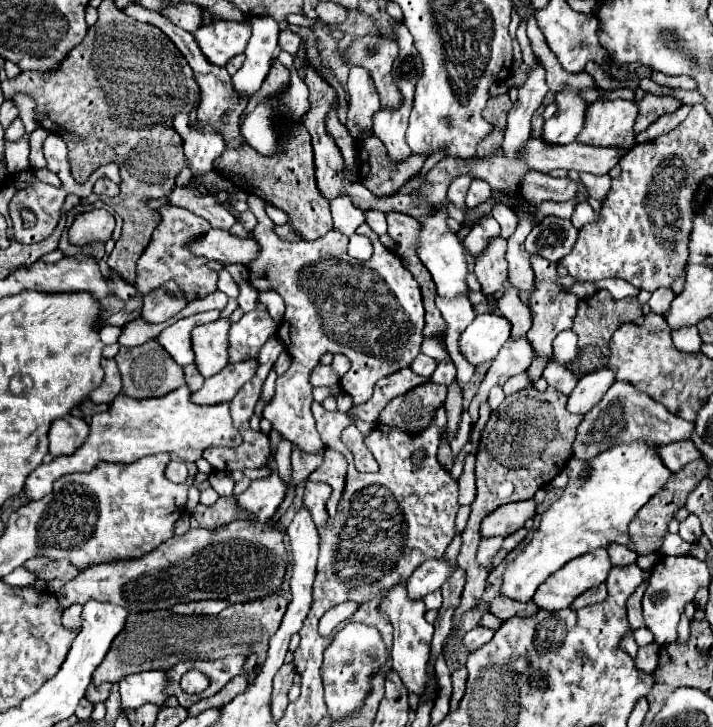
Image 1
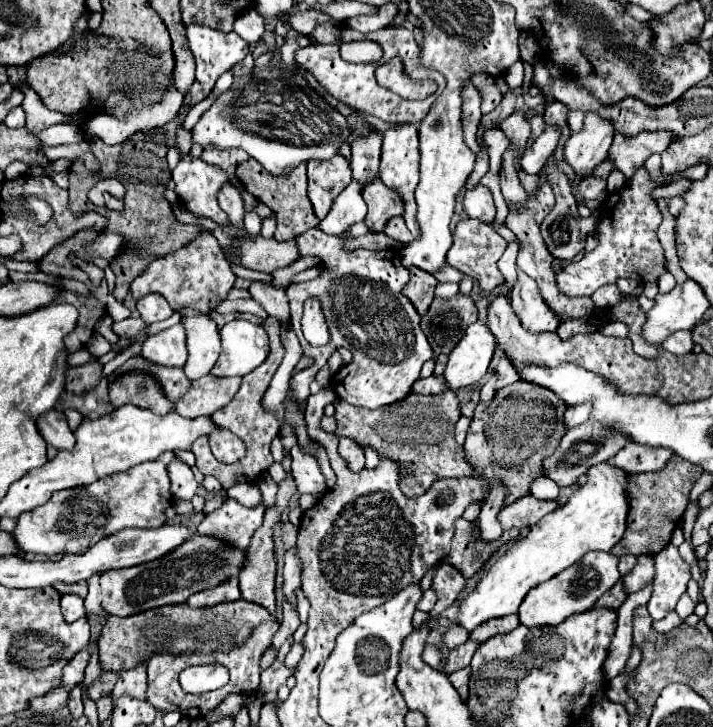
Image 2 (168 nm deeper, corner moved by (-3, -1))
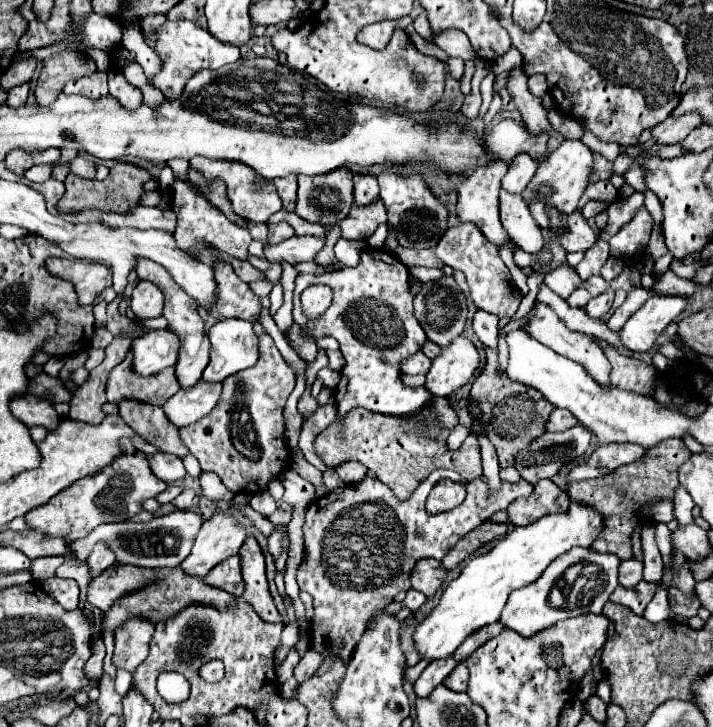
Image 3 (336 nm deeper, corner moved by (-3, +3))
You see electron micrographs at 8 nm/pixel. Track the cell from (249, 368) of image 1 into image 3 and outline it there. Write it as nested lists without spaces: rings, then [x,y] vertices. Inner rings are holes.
[[[199,380],[193,388],[185,388],[185,390],[181,388],[167,404],[163,404],[163,410],[177,428],[183,428],[209,414],[217,406],[217,400],[221,398],[221,390],[223,390],[221,382],[213,384]]]

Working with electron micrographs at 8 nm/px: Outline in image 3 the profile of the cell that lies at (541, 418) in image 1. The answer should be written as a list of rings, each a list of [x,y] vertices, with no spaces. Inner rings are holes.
[[[485,348],[487,350],[487,364],[483,372],[475,378],[473,388],[471,388],[471,404],[479,408],[479,416],[471,426],[471,434],[475,438],[487,436],[489,442],[495,446],[497,456],[499,456],[499,466],[507,468],[513,466],[515,454],[529,448],[529,444],[545,434],[545,424],[551,412],[555,410],[541,392],[535,388],[529,388],[525,384],[517,384],[505,376],[505,372],[497,370],[497,350],[495,348]]]

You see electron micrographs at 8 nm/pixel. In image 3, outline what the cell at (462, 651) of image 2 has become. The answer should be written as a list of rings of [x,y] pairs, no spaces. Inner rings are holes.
[[[447,656],[445,660],[433,660],[433,662],[421,672],[421,676],[417,678],[417,682],[415,682],[415,694],[417,694],[417,696],[429,696],[429,692],[431,692],[435,686],[439,686],[439,684],[445,680],[445,676],[447,676],[449,672],[453,672],[455,666],[457,666],[457,660],[455,660],[453,656]]]

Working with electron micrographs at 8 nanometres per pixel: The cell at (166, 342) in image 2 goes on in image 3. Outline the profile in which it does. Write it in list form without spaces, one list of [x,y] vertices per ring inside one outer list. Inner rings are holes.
[[[169,328],[151,330],[133,342],[133,368],[143,376],[151,376],[167,366],[175,366],[181,340]]]

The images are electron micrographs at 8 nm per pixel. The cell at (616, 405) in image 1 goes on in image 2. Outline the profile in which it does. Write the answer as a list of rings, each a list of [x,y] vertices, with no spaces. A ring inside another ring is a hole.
[[[587,420],[581,426],[565,432],[565,436],[561,438],[555,452],[543,460],[543,476],[551,478],[557,486],[571,486],[591,466],[609,460],[621,448],[623,448],[621,440],[613,440],[613,436],[609,436],[609,432],[605,432],[605,428],[597,428],[597,424],[593,424],[593,420]]]

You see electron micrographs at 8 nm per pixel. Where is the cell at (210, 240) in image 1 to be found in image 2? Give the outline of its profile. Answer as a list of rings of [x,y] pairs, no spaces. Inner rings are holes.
[[[255,236],[251,240],[241,238],[241,244],[237,244],[237,248],[245,248],[245,252],[241,252],[241,264],[259,272],[275,272],[279,268],[287,268],[301,258],[295,240],[277,242],[275,238],[267,240]]]

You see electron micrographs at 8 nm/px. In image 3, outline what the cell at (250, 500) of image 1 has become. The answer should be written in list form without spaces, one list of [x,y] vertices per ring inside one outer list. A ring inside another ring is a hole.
[[[215,510],[215,514],[201,526],[191,554],[181,562],[181,570],[189,576],[205,578],[219,562],[237,556],[245,538],[247,532],[233,514]]]

